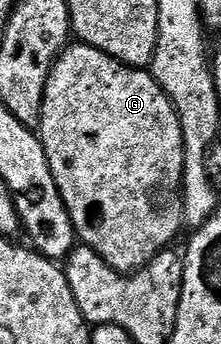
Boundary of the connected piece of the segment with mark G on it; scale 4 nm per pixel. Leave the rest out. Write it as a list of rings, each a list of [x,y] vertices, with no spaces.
[[[82,43],[68,44],[56,56],[47,74],[47,81],[43,84],[43,101],[39,104],[39,116],[37,118],[37,136],[43,144],[43,150],[47,156],[47,165],[51,168],[51,177],[55,180],[55,190],[63,200],[63,206],[67,209],[69,219],[75,228],[76,238],[86,248],[97,254],[98,260],[107,268],[124,275],[130,274],[136,269],[142,269],[148,261],[168,248],[167,245],[183,225],[183,198],[181,186],[183,184],[183,128],[179,122],[179,114],[175,112],[174,105],[164,93],[163,88],[155,82],[155,78],[143,67],[122,65],[114,61],[109,55],[97,51],[91,45]]]

